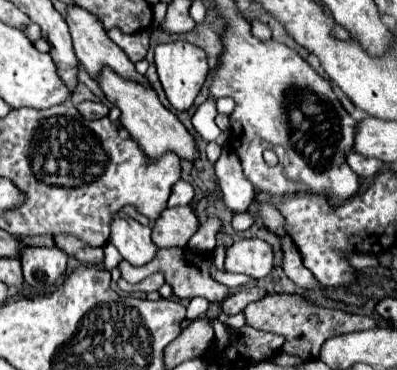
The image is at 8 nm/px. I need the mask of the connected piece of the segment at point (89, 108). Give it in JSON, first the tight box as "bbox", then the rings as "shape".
{"bbox":[78,101,110,119],"shape":[[[84,101],[78,105],[78,111],[86,119],[102,119],[108,116],[110,109],[100,102]]]}

